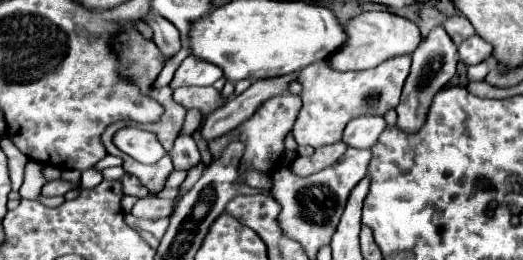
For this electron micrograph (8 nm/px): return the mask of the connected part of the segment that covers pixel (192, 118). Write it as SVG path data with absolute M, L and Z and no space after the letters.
M188 111L188 115L186 115L186 119L184 119L184 125L182 125L180 135L194 135L194 133L200 129L200 123L202 123L200 113Z

